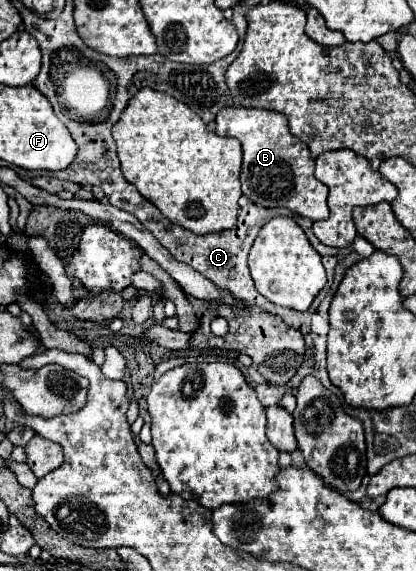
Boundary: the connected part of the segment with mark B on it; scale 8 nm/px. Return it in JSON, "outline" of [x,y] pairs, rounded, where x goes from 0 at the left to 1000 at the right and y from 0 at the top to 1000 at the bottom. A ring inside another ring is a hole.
{"outline":[[[541,187],[522,198],[522,236],[560,236],[584,254],[584,292],[579,292],[579,327],[623,363],[690,363],[709,377],[738,380],[748,387],[786,384],[786,327],[752,306],[748,268],[719,240],[709,240],[690,222],[690,205],[666,194],[642,191],[594,191],[594,187]]]}

